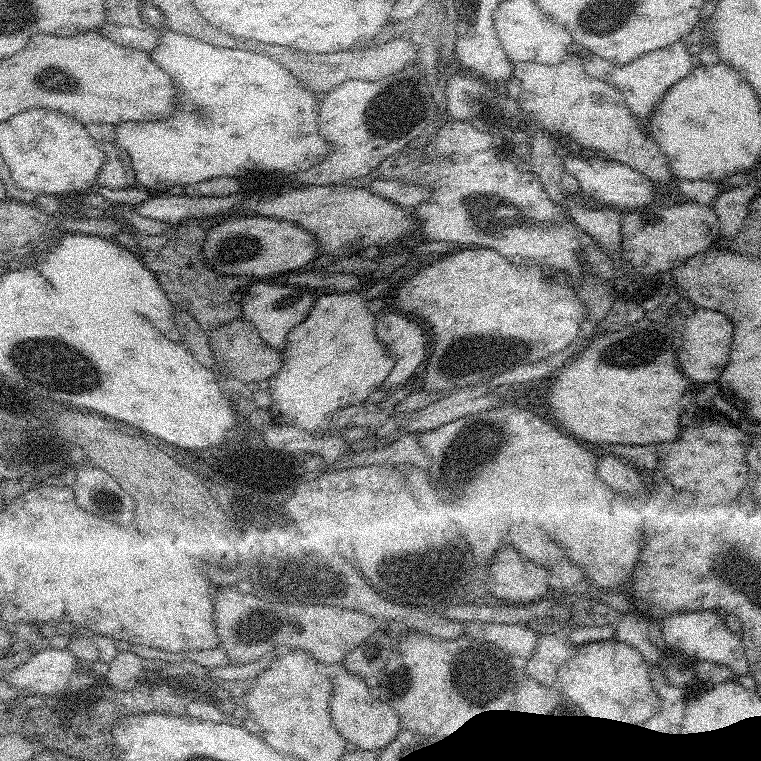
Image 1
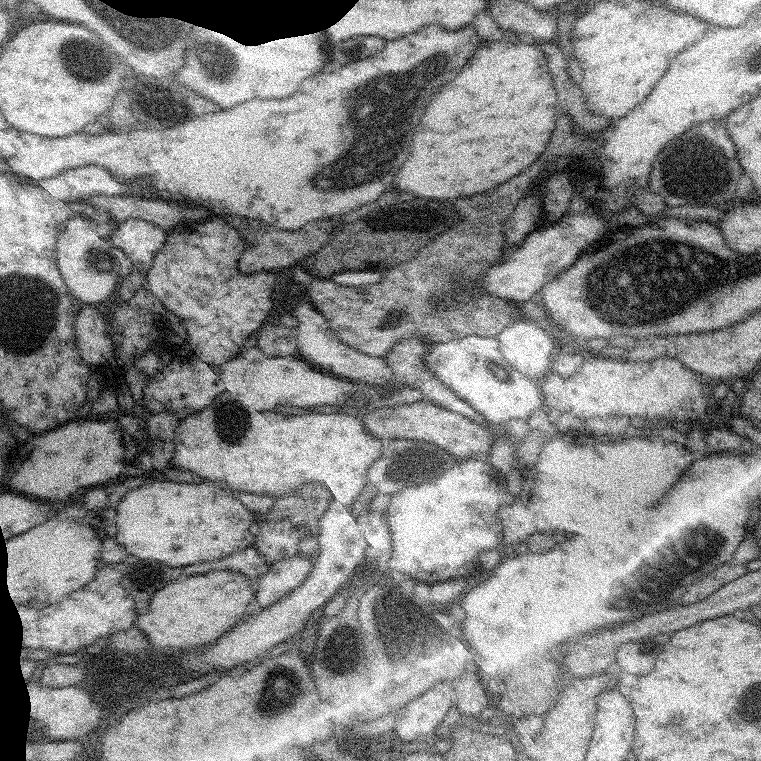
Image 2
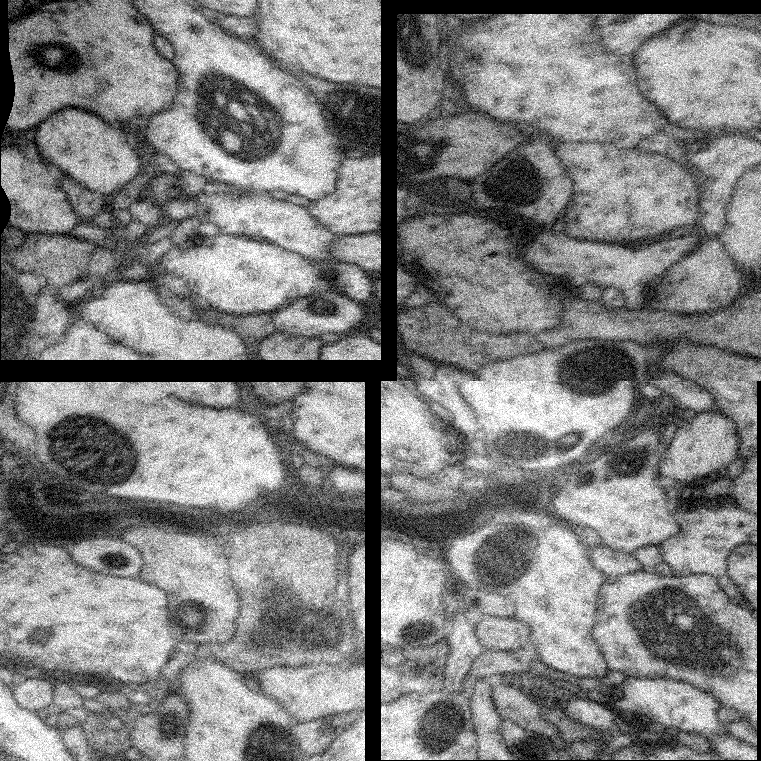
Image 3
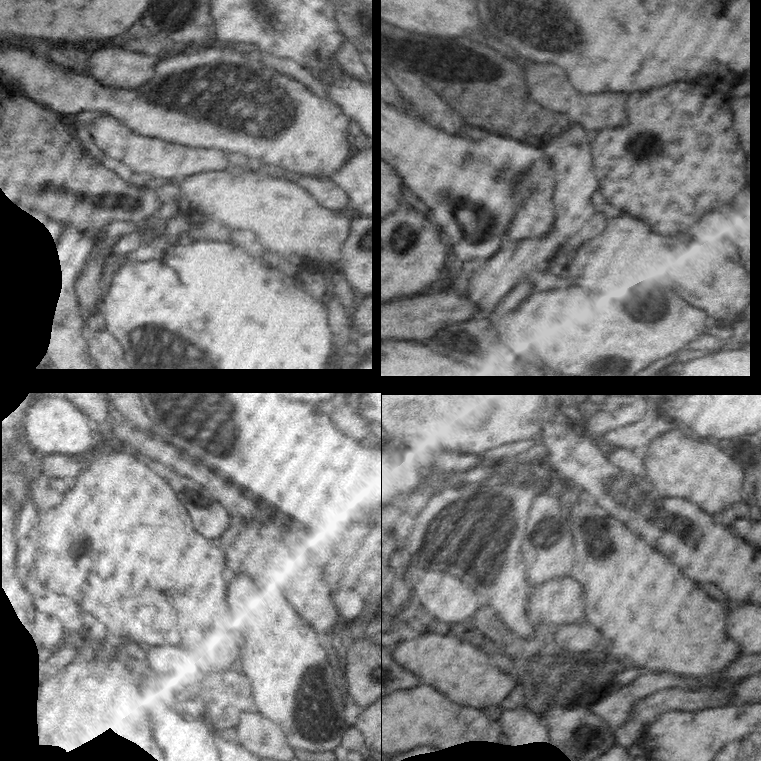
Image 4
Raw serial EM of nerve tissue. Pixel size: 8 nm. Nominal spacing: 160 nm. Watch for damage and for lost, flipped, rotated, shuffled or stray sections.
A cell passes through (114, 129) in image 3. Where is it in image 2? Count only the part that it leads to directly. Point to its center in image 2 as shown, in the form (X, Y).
(744, 230)

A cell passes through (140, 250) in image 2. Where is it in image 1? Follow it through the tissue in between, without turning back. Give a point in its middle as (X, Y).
(642, 83)

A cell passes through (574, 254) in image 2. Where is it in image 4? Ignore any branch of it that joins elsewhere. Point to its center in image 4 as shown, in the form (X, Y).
(473, 206)

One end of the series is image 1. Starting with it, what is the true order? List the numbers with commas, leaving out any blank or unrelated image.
1, 3, 4, 2

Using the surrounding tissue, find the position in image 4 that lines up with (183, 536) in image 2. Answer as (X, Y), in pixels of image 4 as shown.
(713, 416)

